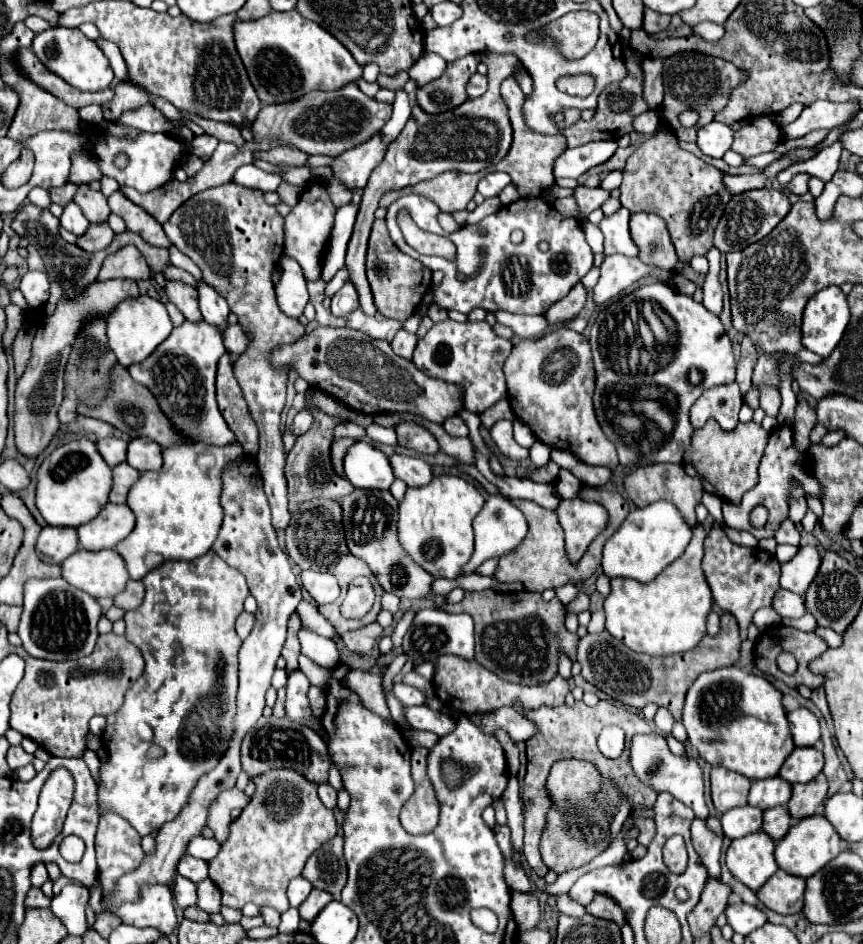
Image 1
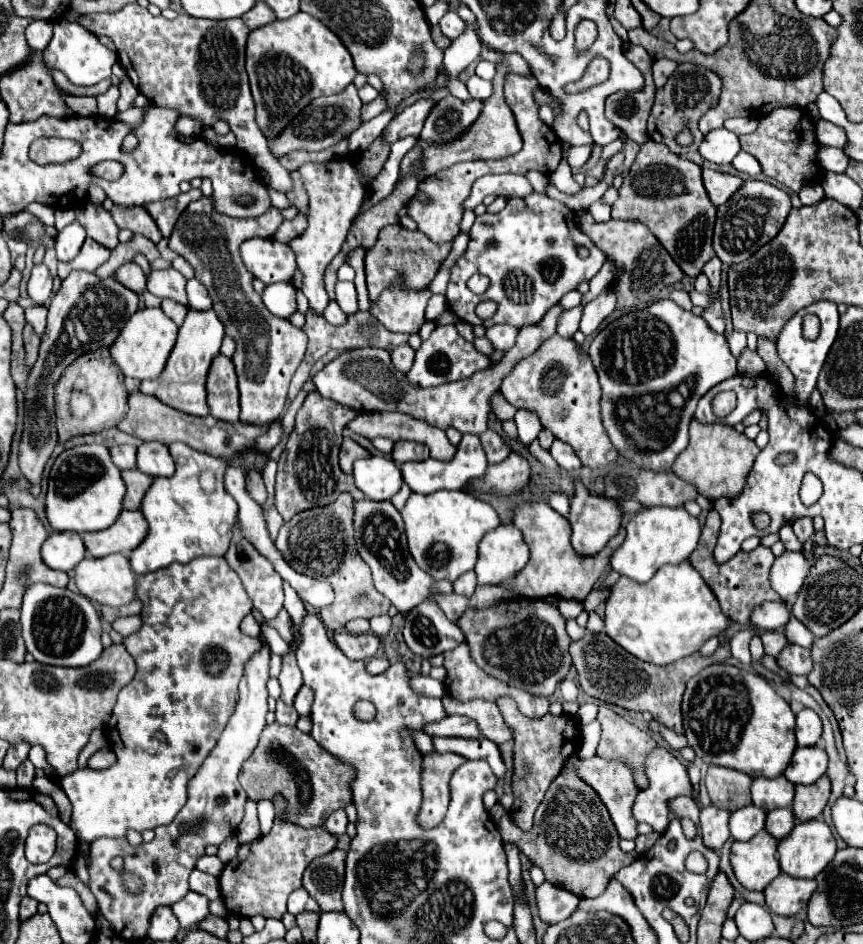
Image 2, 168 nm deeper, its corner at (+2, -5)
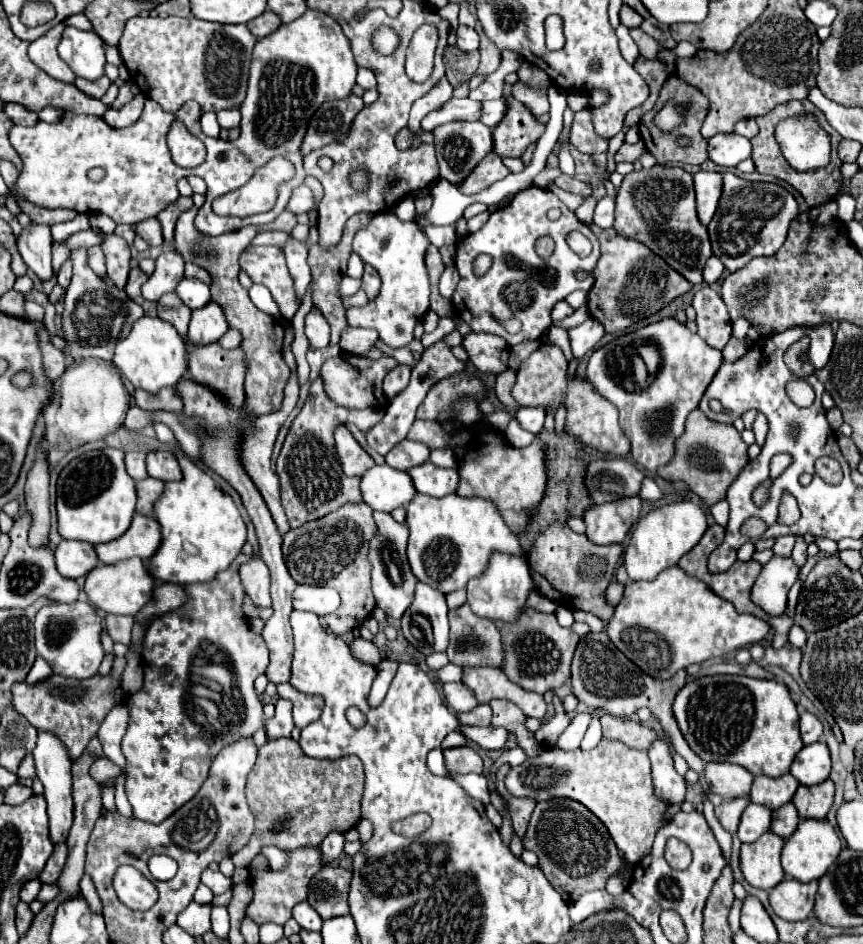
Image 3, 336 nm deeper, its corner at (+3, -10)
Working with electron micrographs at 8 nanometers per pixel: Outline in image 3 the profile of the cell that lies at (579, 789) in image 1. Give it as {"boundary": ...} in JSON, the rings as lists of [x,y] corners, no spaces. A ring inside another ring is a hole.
{"boundary":[[[567,798],[547,800],[535,806],[523,846],[537,854],[545,878],[559,890],[567,904],[573,904],[585,892],[605,888],[607,878],[625,864],[601,820],[579,802]]]}

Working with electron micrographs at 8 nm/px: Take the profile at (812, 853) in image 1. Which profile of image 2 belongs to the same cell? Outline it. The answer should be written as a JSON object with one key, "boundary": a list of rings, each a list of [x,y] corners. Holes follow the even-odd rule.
{"boundary":[[[822,819],[798,823],[786,839],[778,843],[782,873],[790,877],[814,879],[836,853],[836,839]]]}

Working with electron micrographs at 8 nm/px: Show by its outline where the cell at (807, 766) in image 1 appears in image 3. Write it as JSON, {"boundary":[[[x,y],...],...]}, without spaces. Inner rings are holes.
{"boundary":[[[825,742],[803,746],[791,764],[791,774],[803,786],[821,784],[823,780],[829,778],[829,772],[831,772],[831,758]]]}

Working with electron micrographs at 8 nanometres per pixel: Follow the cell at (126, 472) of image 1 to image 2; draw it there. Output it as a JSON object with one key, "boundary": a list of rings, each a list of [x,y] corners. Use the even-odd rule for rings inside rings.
{"boundary":[[[128,469],[128,471],[122,471],[122,479],[126,483],[124,509],[132,509],[132,511],[140,509],[140,501],[152,483],[152,477],[138,469]]]}

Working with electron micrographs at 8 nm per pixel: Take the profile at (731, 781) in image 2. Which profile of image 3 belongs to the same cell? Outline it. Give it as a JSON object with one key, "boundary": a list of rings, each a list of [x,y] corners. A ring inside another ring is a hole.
{"boundary":[[[707,762],[703,776],[711,792],[723,798],[737,798],[749,794],[753,784],[753,776],[743,766],[727,762]]]}

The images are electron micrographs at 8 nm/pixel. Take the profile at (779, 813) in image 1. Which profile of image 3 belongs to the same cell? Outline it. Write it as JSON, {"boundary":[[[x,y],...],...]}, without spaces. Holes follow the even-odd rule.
{"boundary":[[[787,802],[785,806],[773,810],[773,820],[771,820],[771,830],[779,834],[781,838],[789,838],[799,826],[799,814],[793,802]]]}

